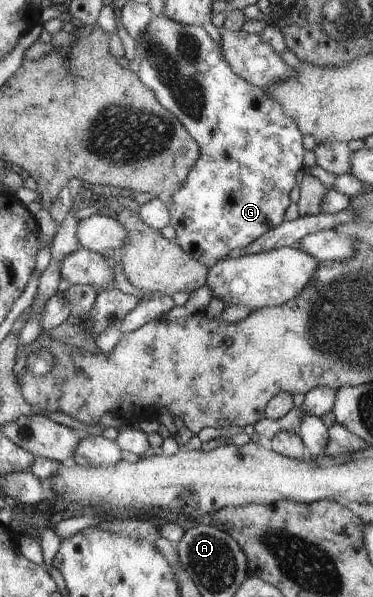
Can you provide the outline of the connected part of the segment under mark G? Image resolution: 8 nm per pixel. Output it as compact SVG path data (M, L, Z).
M153 16L148 29L136 41L134 68L137 73L140 73L140 80L144 82L149 89L156 94L157 101L170 112L176 114L180 121L184 124L185 129L188 130L192 137L199 143L200 159L196 162L195 167L189 172L188 179L184 183L184 187L176 191L173 195L163 195L160 200L165 203L169 210L170 225L175 229L176 237L173 239L177 245L184 249L185 253L189 254L190 258L196 258L197 261L203 265L214 266L218 261L227 259L227 255L235 249L245 249L251 245L253 241L259 240L263 233L267 233L270 229L276 228L277 225L283 223L283 215L287 211L287 207L291 205L289 193L295 187L295 179L297 173L303 167L303 132L300 126L289 114L285 113L284 106L280 102L275 101L269 93L265 93L260 86L255 86L252 82L245 81L239 74L237 74L232 66L228 64L228 60L224 57L223 50L220 45L215 42L203 26L201 25L187 25L179 21L173 21L172 18L161 16Z

